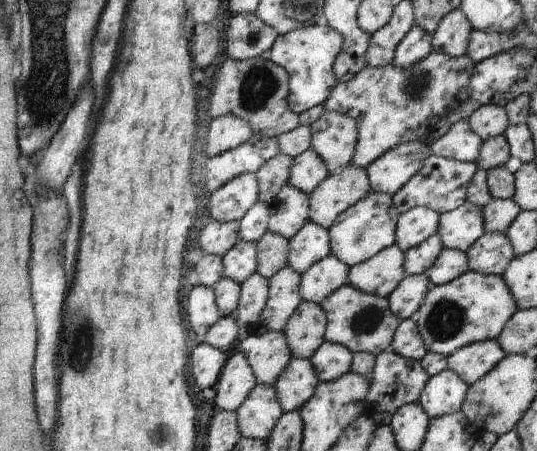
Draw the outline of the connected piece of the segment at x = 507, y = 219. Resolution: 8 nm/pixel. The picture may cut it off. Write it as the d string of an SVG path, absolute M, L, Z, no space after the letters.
M493 199L483 207L486 232L505 234L521 211L513 199Z

